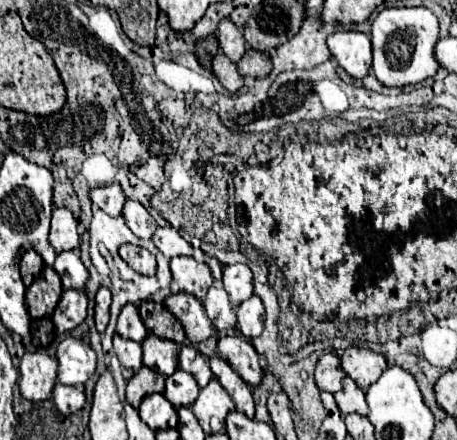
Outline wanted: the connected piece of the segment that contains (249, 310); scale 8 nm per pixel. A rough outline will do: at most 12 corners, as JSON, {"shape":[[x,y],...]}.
{"shape":[[259,296],[235,308],[245,338],[261,334],[265,308]]}

